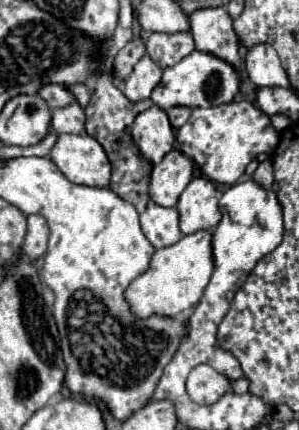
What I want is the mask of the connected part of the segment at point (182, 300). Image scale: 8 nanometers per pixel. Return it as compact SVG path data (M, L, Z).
M200 230L188 236L182 236L176 244L160 248L154 252L150 268L138 276L126 290L126 300L132 312L138 318L158 316L176 316L182 310L188 310L198 304L210 276L214 272L214 256L212 256L212 232Z

